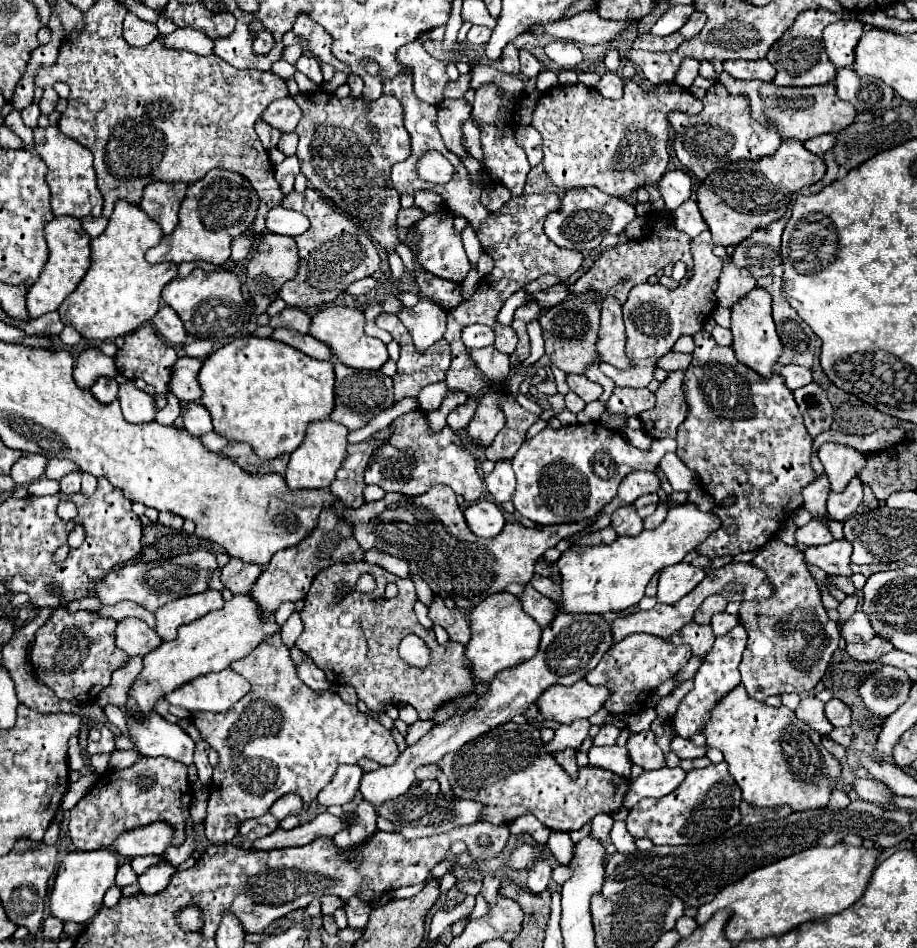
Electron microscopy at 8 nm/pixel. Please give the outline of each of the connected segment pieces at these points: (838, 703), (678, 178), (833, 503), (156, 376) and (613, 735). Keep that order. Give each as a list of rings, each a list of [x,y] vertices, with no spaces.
[[[832,698],[828,704],[826,704],[826,718],[836,726],[850,726],[852,722],[852,710],[842,702],[842,700],[836,700]]]
[[[670,170],[662,176],[658,192],[666,202],[668,210],[676,210],[684,200],[690,198],[690,176],[684,170]]]
[[[852,478],[844,492],[840,492],[840,494],[832,492],[828,496],[828,502],[826,502],[828,516],[832,520],[842,522],[848,516],[854,516],[854,512],[860,506],[860,502],[862,502],[862,482],[858,478]]]
[[[142,326],[136,332],[128,334],[126,344],[122,350],[118,350],[118,354],[114,356],[116,368],[122,376],[126,378],[142,378],[146,384],[152,384],[156,388],[154,398],[156,398],[156,406],[164,408],[166,406],[166,392],[168,392],[168,384],[172,378],[172,368],[178,360],[178,354],[174,352],[174,348],[170,348],[170,344],[166,344],[152,326]]]
[[[605,725],[593,738],[594,746],[615,745],[620,730],[613,725]]]

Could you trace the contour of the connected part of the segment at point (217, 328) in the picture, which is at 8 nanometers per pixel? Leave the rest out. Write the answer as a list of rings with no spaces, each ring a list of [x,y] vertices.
[[[196,268],[188,278],[176,278],[162,290],[162,300],[174,308],[186,326],[186,332],[194,338],[220,340],[236,334],[246,320],[246,300],[240,290],[240,280],[230,270],[206,272]]]

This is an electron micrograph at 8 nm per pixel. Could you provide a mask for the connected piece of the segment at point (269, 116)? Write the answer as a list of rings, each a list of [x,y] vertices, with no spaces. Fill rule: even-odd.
[[[292,96],[276,100],[274,104],[270,104],[270,108],[266,108],[264,112],[264,122],[268,122],[270,126],[278,128],[280,132],[294,132],[298,120],[302,118],[302,110],[296,104],[296,100]]]

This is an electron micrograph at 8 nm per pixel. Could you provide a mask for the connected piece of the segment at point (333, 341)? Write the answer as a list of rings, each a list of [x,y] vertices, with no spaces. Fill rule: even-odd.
[[[328,306],[324,310],[320,310],[316,316],[312,316],[312,324],[310,324],[310,336],[326,342],[334,356],[352,368],[360,368],[360,370],[380,370],[382,364],[388,360],[388,352],[386,352],[386,344],[378,338],[370,338],[364,334],[364,312],[358,308],[350,308],[350,306]]]

